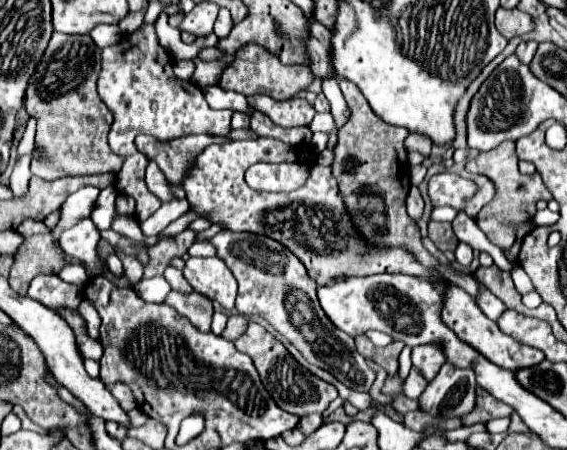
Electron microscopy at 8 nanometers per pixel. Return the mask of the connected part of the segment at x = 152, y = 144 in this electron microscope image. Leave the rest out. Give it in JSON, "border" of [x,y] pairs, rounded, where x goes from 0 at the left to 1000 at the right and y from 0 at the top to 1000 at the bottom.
{"border":[[[266,300],[249,307],[249,316],[240,316],[247,340],[261,344],[261,353],[275,358],[293,398],[307,411],[325,398],[325,384],[335,376],[342,349],[349,349],[353,331],[367,327],[370,318],[395,318],[402,309],[395,304],[370,304],[370,300],[332,300],[332,304],[314,304],[296,318],[282,318]]]}

